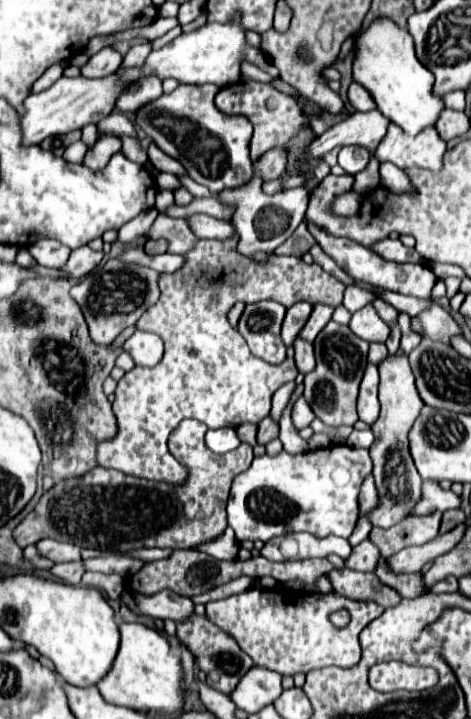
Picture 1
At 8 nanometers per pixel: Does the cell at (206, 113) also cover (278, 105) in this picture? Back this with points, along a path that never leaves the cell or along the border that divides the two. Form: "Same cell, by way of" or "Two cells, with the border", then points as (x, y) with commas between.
Two cells, with the border (219, 89), (214, 98), (215, 107), (229, 115), (246, 116), (252, 123), (253, 138), (251, 139), (249, 149), (251, 150), (250, 158), (253, 161)

